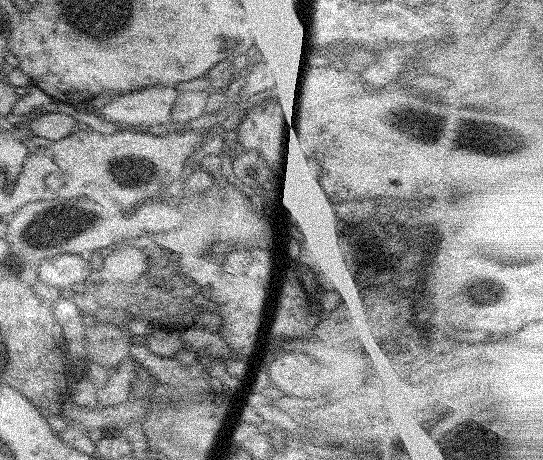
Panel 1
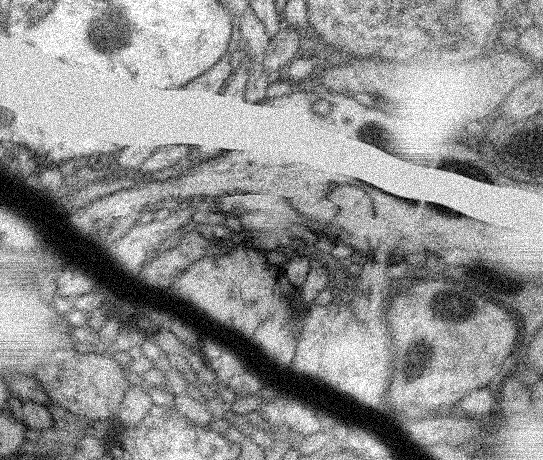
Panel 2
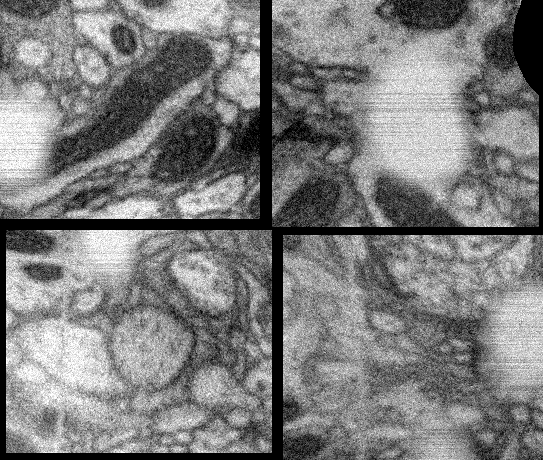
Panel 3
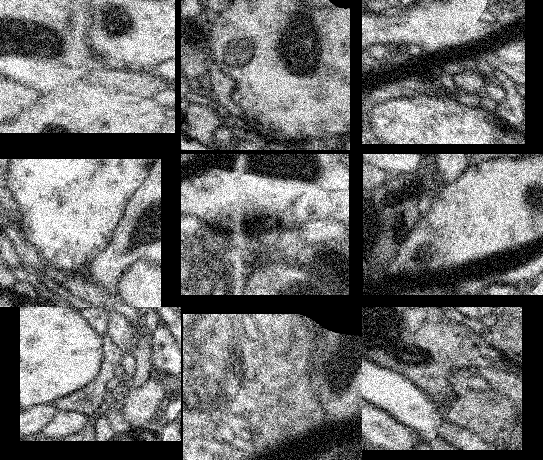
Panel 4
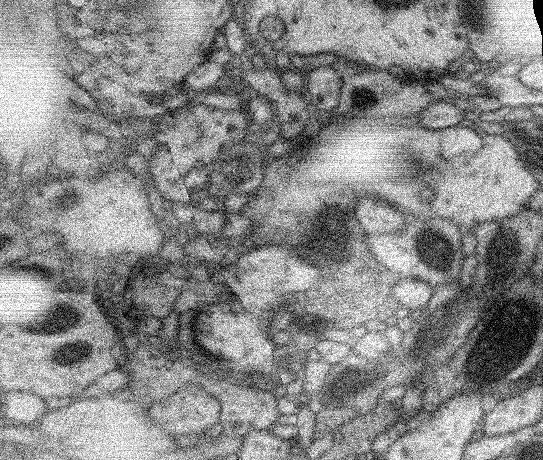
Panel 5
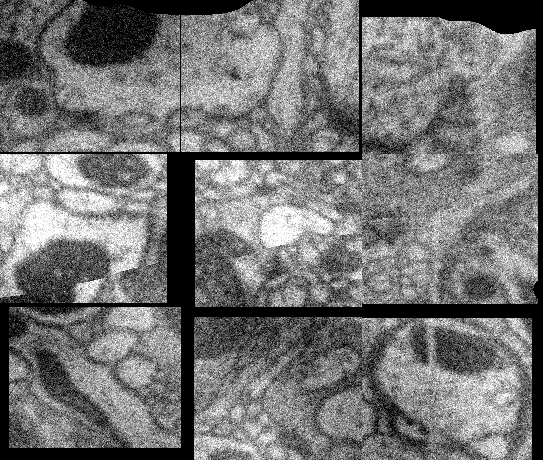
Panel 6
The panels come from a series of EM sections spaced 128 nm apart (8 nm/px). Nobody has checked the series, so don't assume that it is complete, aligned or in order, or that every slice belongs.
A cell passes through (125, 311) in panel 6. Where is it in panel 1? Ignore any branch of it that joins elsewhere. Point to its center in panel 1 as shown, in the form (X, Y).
(150, 219)

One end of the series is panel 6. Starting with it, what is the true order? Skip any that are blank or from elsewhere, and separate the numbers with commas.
6, 3, 5, 1, 4, 2

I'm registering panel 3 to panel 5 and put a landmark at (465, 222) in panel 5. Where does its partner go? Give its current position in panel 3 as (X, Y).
(153, 20)

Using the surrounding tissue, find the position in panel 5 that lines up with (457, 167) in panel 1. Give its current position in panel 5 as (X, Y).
(79, 231)

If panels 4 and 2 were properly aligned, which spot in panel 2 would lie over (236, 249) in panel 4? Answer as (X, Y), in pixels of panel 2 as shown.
(378, 275)

